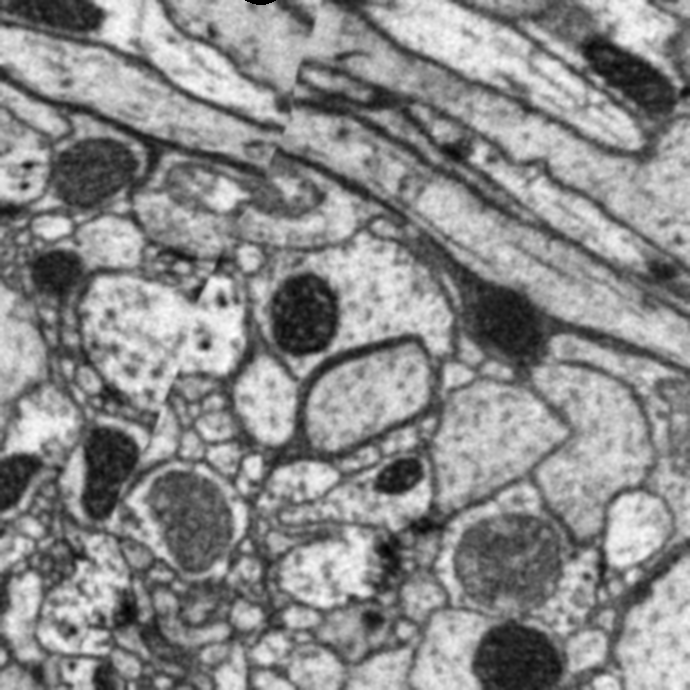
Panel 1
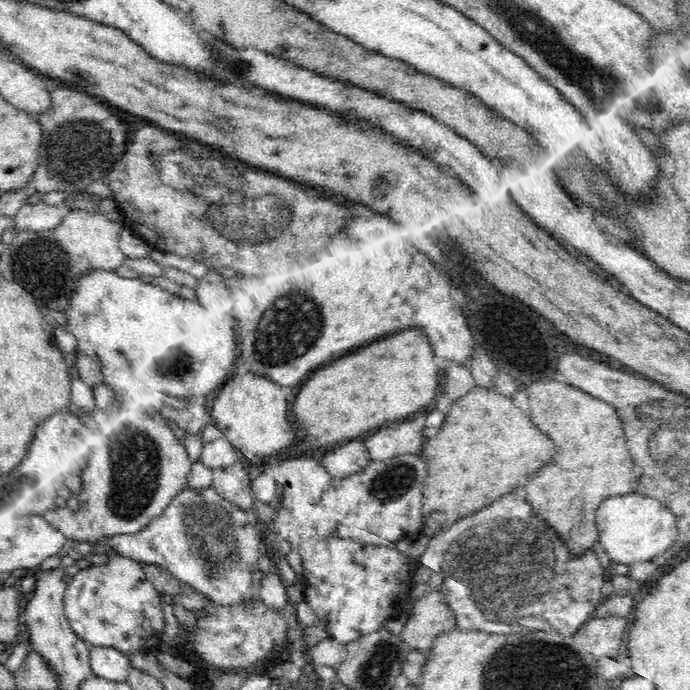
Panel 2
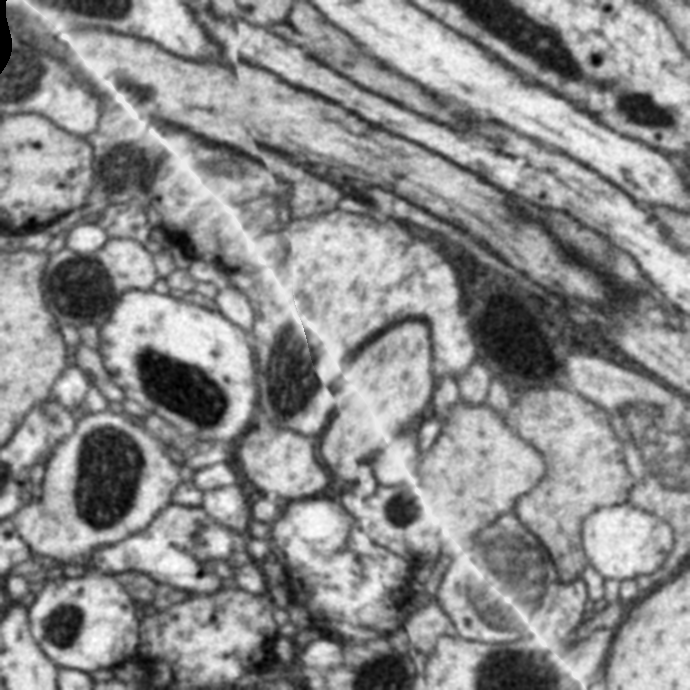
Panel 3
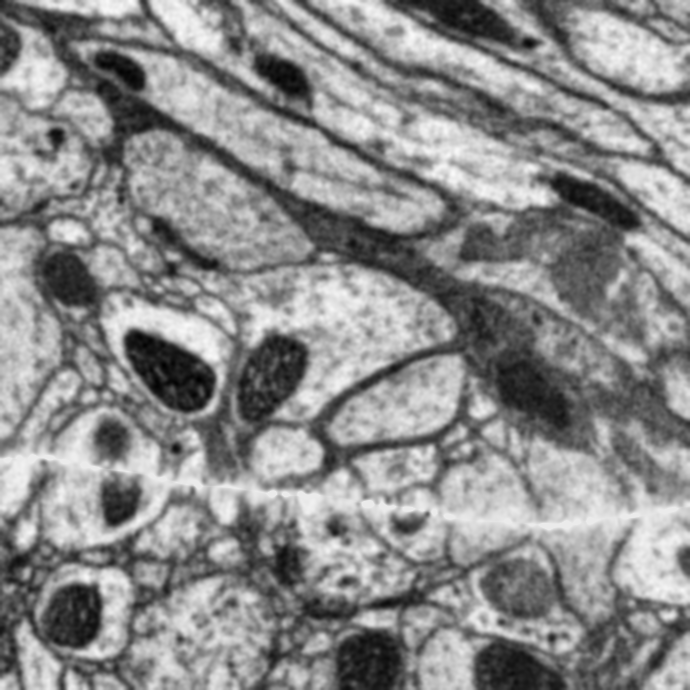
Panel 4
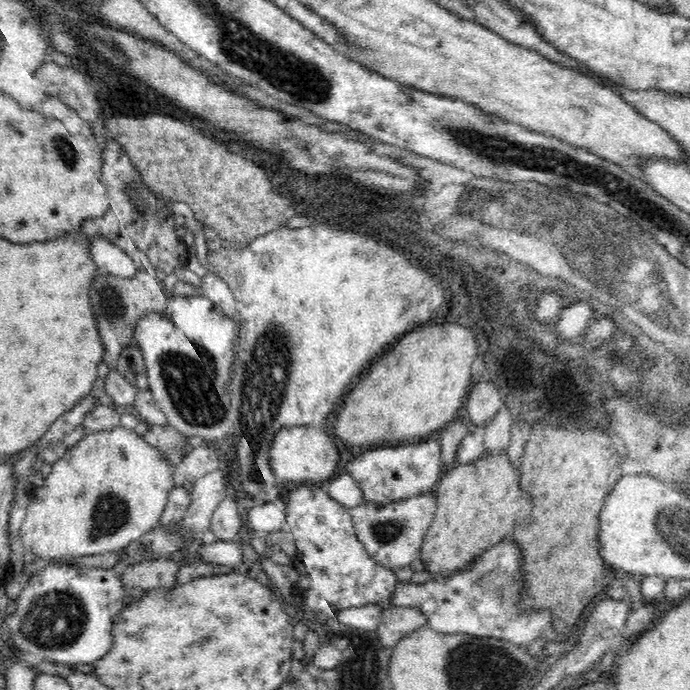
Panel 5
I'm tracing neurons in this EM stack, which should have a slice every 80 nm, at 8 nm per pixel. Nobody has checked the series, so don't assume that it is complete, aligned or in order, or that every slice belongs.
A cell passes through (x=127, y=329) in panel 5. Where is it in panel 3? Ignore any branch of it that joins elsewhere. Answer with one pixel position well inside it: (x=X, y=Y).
(x=81, y=287)

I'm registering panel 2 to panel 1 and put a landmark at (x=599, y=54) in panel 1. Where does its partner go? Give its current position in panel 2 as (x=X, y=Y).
(x=550, y=48)

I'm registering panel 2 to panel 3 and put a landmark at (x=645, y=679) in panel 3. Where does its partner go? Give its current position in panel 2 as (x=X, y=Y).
(x=667, y=661)

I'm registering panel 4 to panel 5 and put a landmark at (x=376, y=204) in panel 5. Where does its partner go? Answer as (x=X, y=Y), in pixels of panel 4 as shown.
(x=393, y=243)

